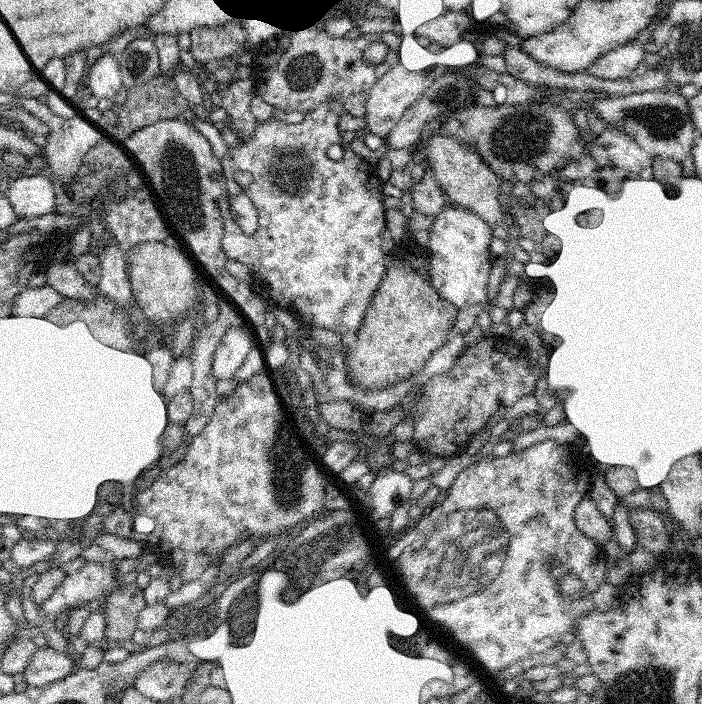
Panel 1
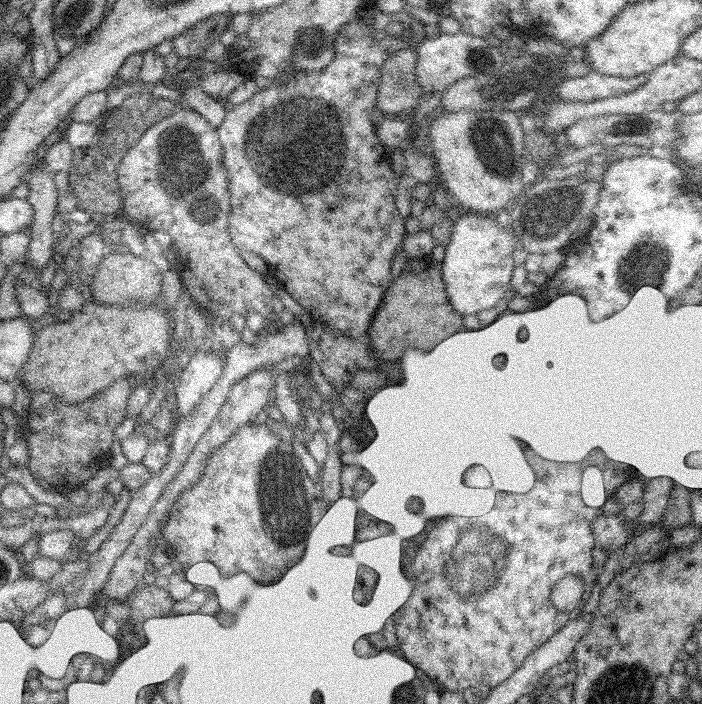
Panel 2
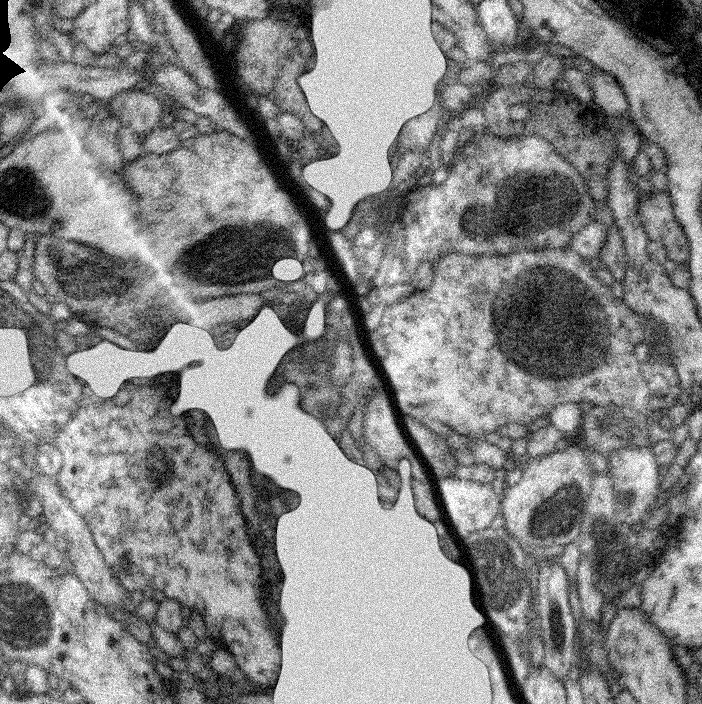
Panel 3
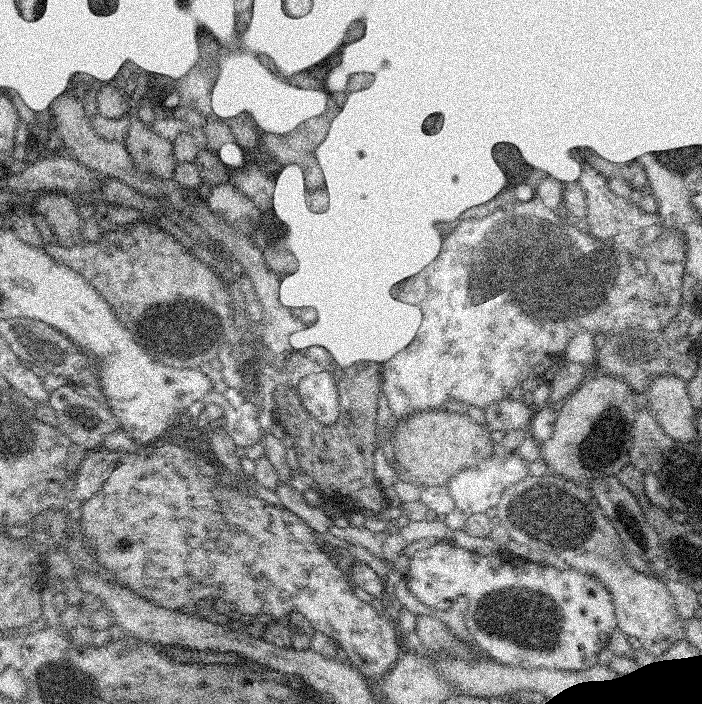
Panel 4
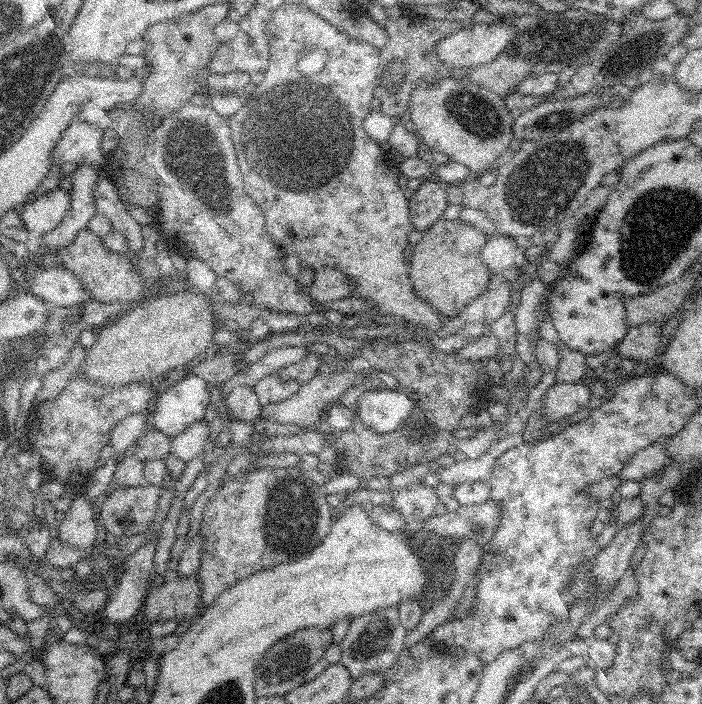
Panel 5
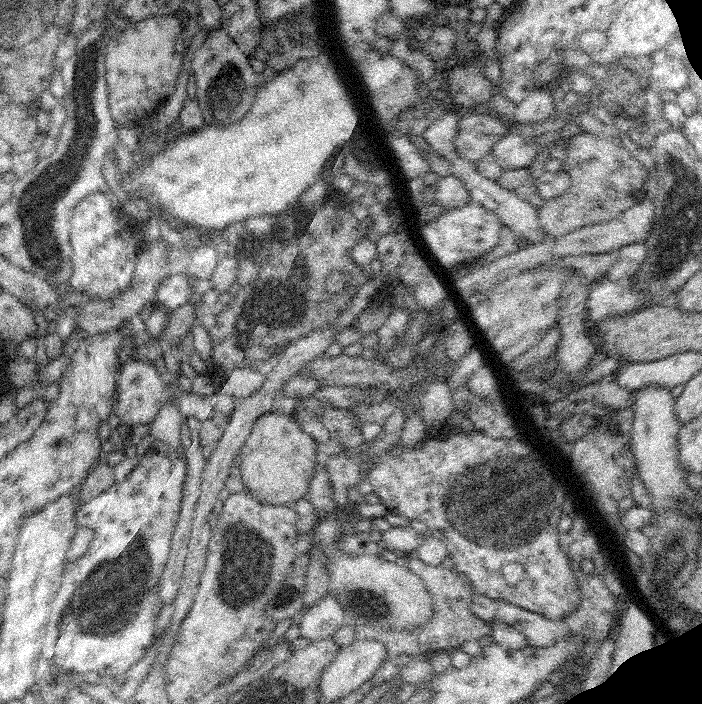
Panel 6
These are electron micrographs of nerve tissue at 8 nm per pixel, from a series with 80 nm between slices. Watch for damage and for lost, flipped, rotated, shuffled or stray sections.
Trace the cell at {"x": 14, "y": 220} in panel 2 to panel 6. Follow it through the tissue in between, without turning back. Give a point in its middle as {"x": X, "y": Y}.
{"x": 679, "y": 368}

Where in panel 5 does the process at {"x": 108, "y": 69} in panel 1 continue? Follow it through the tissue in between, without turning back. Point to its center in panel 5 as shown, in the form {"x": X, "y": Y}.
{"x": 83, "y": 143}

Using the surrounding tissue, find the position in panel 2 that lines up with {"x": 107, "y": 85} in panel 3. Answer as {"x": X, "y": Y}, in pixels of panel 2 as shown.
{"x": 133, "y": 633}

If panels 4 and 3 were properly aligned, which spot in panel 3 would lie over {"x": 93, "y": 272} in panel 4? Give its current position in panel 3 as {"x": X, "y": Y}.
{"x": 160, "y": 188}

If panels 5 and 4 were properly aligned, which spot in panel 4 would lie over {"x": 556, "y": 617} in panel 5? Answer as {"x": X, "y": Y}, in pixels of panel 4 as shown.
{"x": 150, "y": 573}

